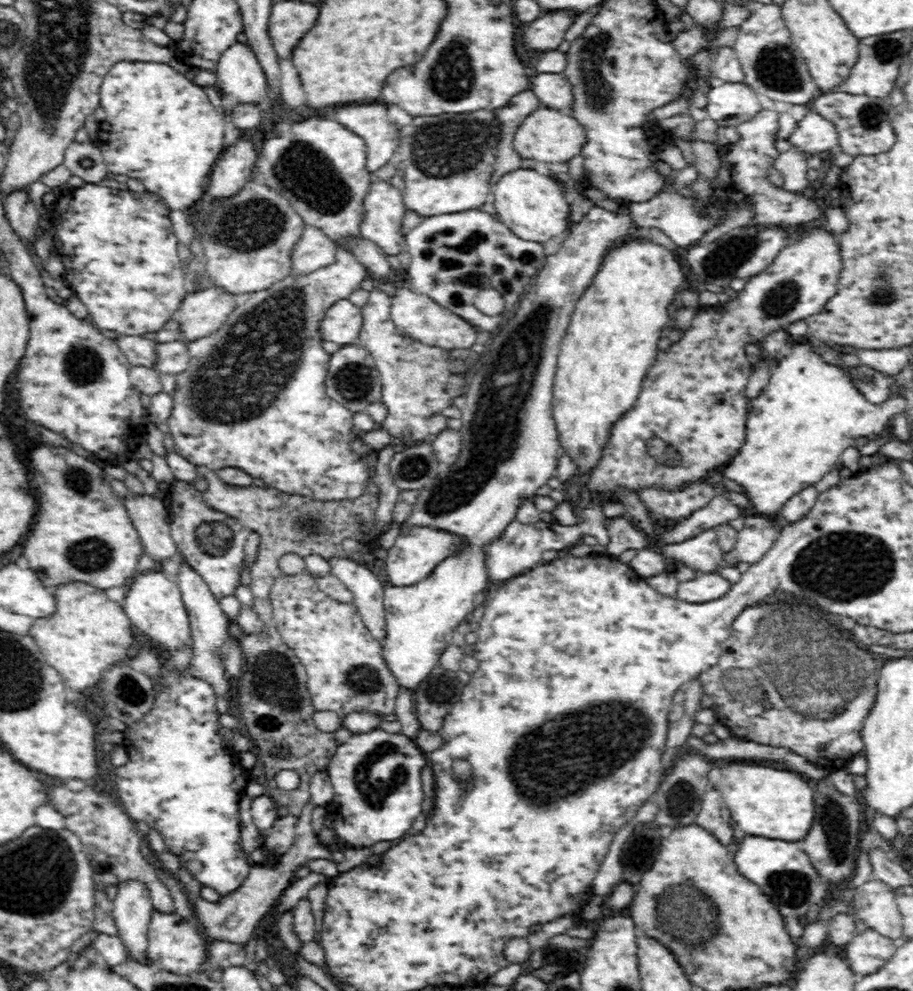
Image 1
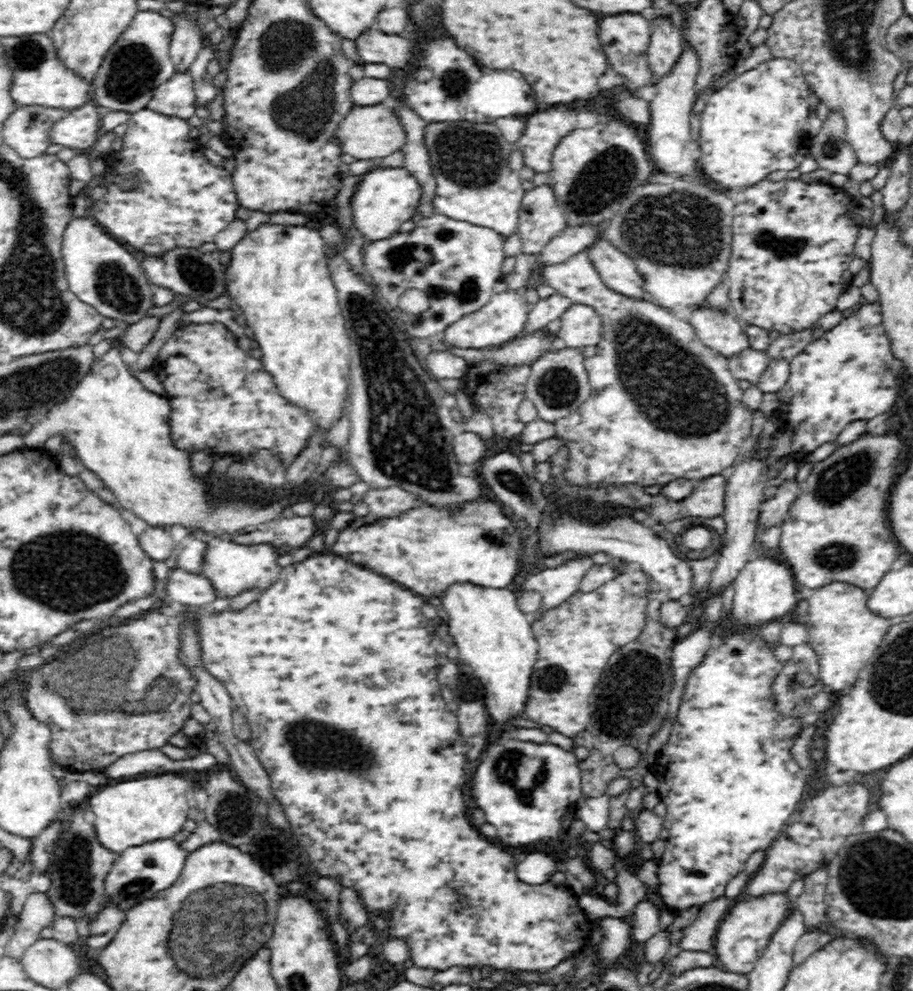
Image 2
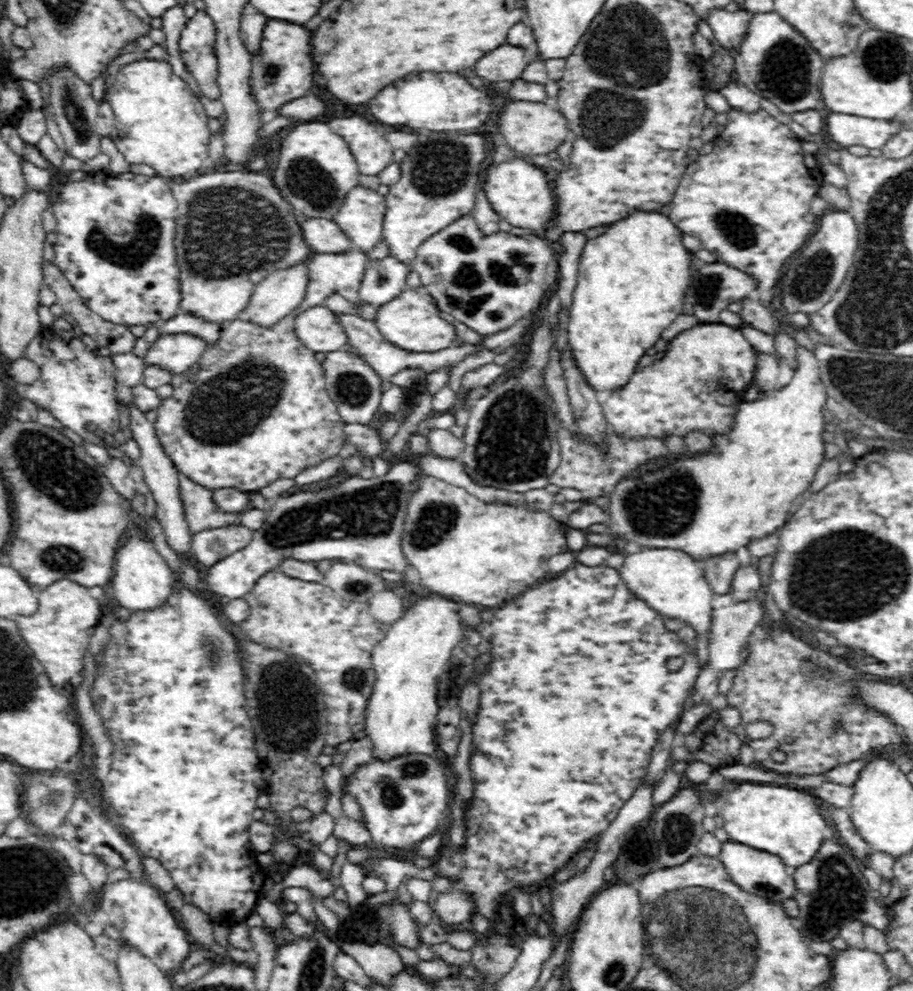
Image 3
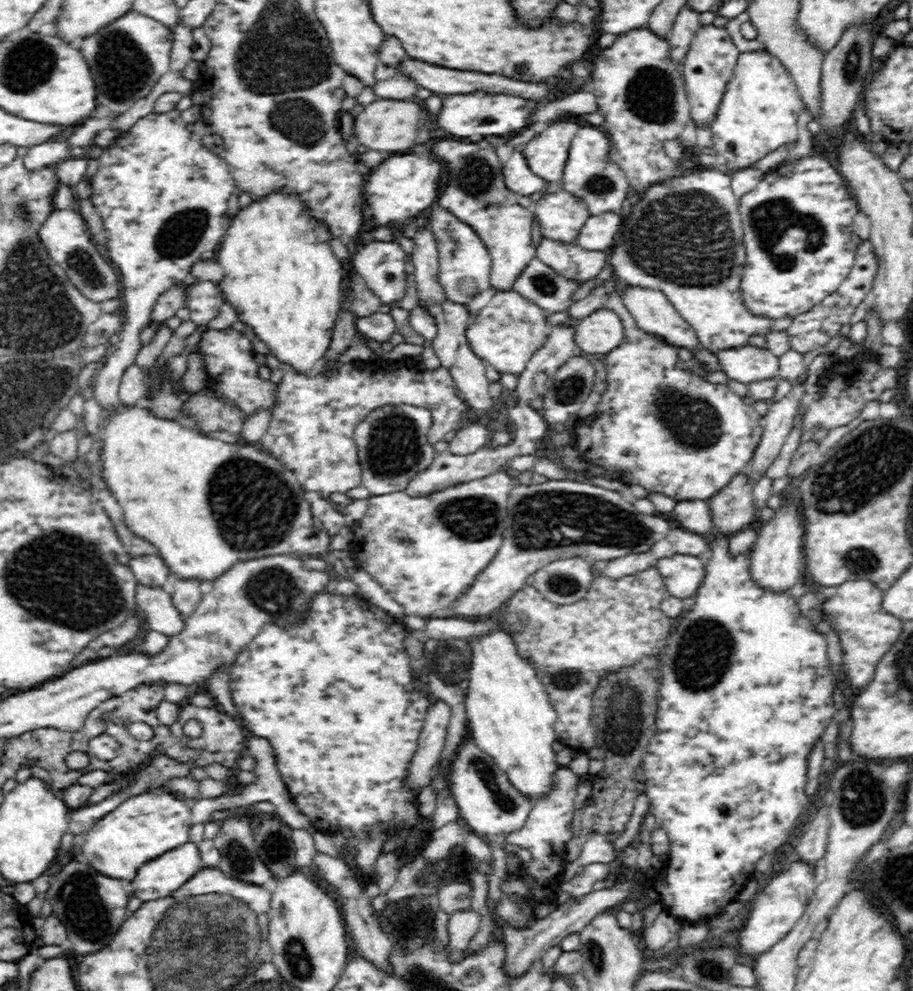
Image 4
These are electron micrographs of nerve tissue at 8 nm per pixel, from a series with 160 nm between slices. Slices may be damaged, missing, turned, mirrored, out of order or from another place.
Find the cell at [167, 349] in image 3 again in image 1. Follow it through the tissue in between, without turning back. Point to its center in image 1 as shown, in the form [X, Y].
[203, 314]

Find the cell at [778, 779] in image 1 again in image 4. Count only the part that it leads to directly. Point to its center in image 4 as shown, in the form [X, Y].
[144, 827]

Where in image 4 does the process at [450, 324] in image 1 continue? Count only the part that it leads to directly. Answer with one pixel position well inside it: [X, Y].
[509, 330]

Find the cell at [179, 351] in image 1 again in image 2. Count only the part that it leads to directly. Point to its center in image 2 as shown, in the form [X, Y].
[748, 366]

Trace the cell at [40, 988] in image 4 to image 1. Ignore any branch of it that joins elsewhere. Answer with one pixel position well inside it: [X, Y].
[867, 955]

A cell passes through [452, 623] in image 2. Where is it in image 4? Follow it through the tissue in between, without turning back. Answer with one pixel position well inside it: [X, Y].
[508, 714]

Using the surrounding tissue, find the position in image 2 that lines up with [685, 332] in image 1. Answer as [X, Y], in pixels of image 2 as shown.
[227, 332]

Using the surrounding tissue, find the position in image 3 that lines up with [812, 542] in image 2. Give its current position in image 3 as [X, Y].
[100, 542]

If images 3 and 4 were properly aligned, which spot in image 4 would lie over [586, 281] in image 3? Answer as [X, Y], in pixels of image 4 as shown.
[326, 281]

